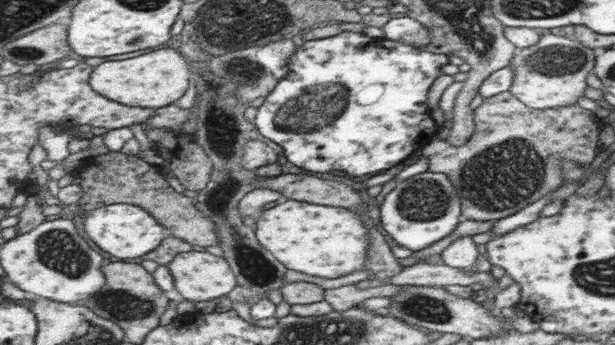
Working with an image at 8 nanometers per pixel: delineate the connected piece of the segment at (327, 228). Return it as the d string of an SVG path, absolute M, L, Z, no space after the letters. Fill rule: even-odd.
M284 201L255 219L255 238L261 247L268 247L284 268L304 275L336 279L362 269L367 259L370 239L362 221L348 209L334 209L302 201Z

